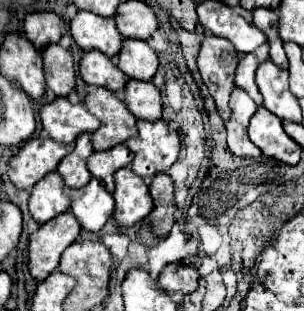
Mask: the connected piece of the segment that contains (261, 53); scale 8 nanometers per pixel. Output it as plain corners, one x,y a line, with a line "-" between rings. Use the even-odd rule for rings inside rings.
268,44
256,48
254,52
244,54
240,58
240,64
238,64
238,70
236,70
236,86
244,88
258,106
262,106
262,98
260,98
258,86
254,82
254,74
256,74
256,68
266,60
268,60

